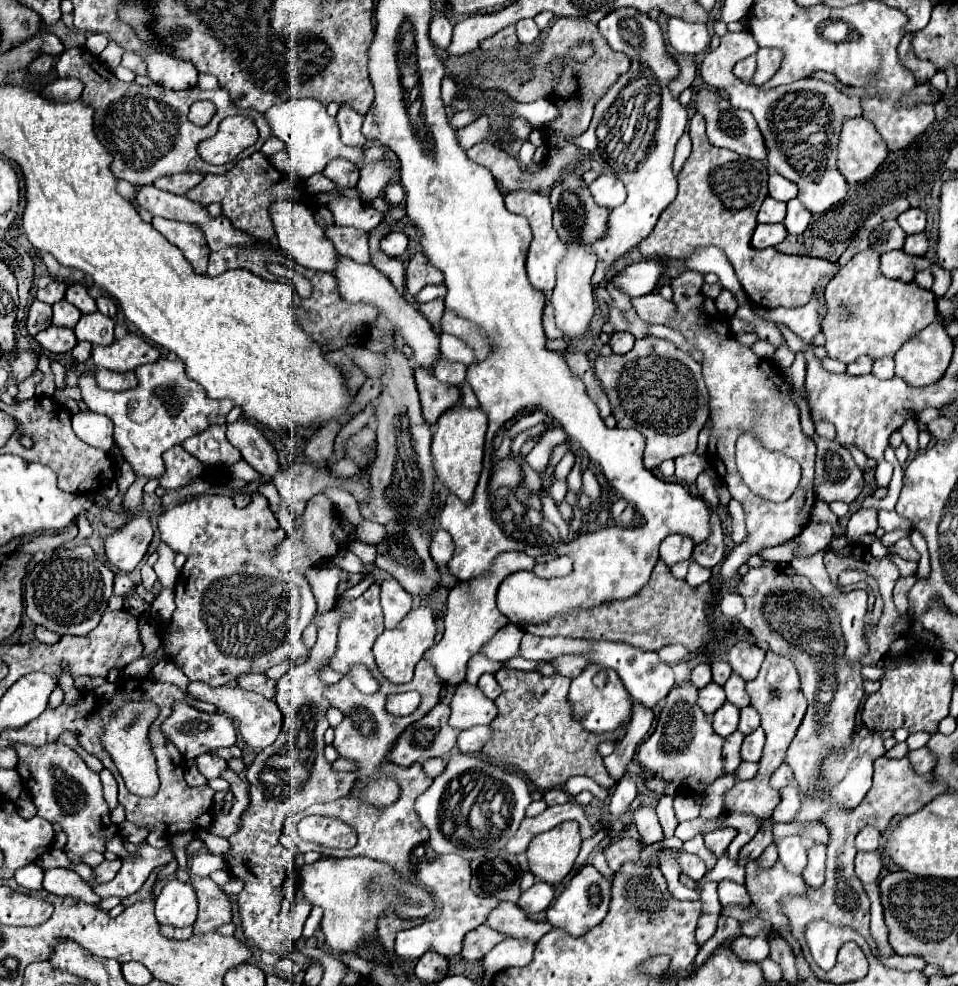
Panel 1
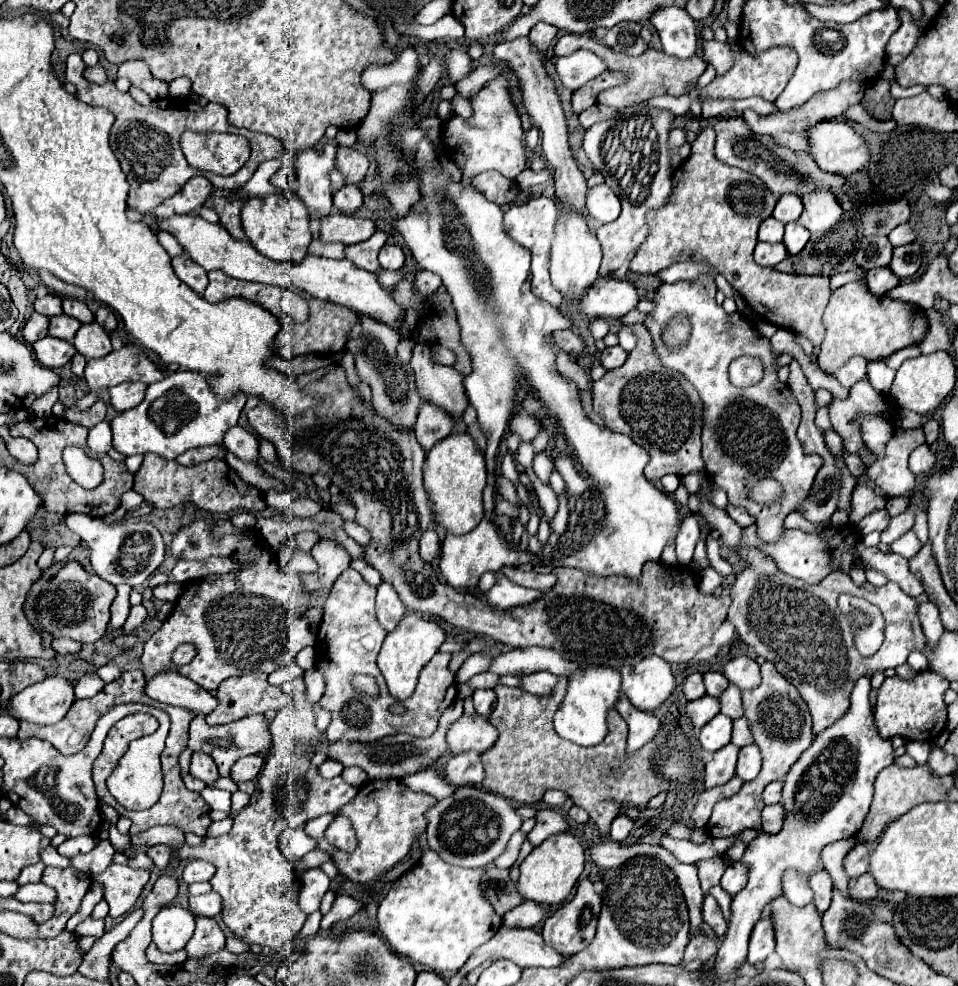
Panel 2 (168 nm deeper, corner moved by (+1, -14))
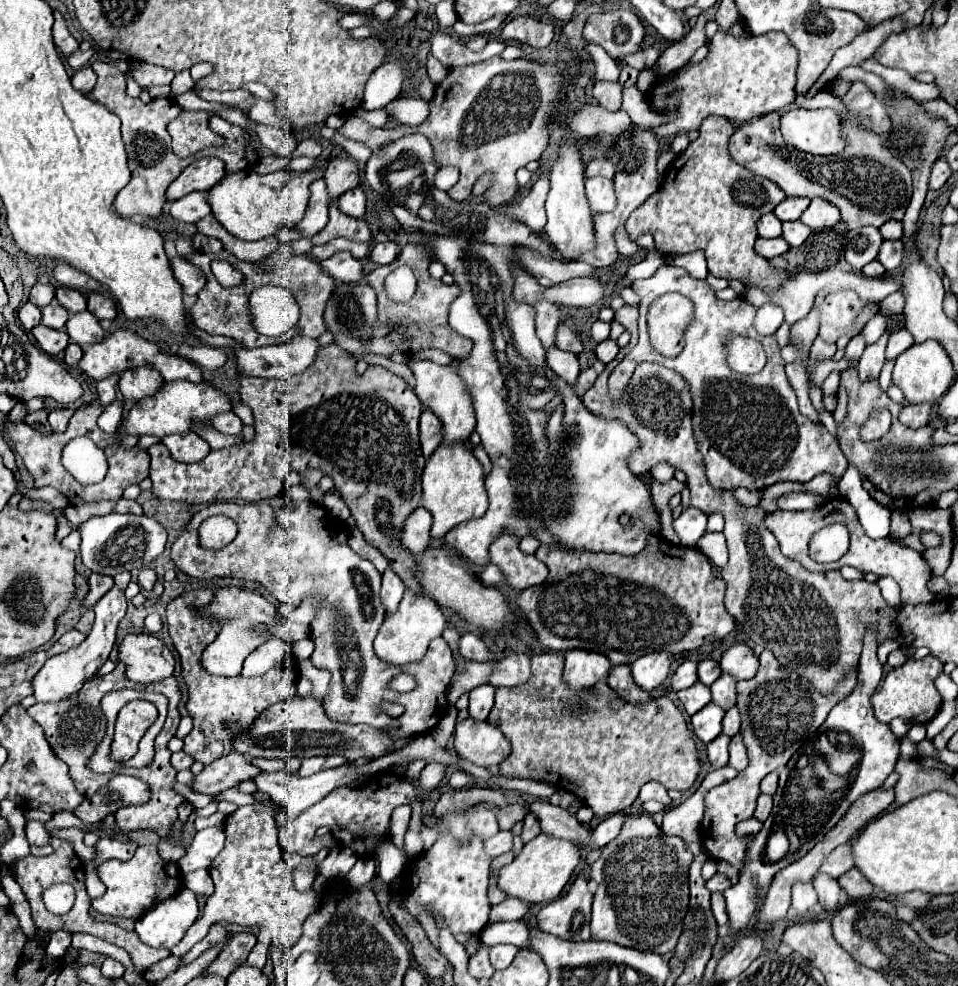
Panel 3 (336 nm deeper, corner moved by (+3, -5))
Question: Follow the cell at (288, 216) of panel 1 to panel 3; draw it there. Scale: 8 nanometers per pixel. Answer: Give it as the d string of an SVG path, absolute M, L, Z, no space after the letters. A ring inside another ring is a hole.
M240 171L228 173L210 189L210 207L214 217L238 239L244 241L258 241L270 235L278 235L282 227L292 229L304 217L310 183L320 177L320 171L278 171L270 175L258 175L254 171Z

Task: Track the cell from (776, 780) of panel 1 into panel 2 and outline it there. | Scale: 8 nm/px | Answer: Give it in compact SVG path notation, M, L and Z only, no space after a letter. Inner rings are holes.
M782 780L768 784L768 786L764 788L764 794L762 794L764 802L766 802L766 804L776 804L776 802L780 802L780 798L782 798L782 786L784 786Z

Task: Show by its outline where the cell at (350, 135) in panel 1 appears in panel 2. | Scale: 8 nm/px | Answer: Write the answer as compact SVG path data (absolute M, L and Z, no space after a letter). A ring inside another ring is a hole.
M344 146L338 148L336 168L342 172L344 184L360 184L366 176L368 166L370 166L370 162L362 152L358 152L354 148L344 148Z

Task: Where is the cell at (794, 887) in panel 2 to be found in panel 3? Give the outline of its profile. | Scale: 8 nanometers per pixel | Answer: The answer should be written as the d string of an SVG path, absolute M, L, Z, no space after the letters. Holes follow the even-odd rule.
M794 883L791 897L791 905L787 913L789 922L799 923L816 917L818 897L812 883Z

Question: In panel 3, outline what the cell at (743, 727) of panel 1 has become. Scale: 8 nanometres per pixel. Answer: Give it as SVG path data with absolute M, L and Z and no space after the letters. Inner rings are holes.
M732 707L726 711L726 717L722 721L722 733L728 737L734 737L736 733L740 733L740 713L738 707Z

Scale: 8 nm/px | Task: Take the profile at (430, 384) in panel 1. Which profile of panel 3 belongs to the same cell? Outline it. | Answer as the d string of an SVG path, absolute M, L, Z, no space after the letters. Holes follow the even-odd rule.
M424 409L420 415L420 447L424 457L428 459L440 443L442 443L442 423L430 409Z

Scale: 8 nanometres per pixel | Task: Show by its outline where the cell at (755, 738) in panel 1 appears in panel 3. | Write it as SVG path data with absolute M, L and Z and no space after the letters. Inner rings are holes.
M734 735L730 741L730 767L734 767L736 771L742 771L748 767L748 753L746 747L742 743L742 735Z

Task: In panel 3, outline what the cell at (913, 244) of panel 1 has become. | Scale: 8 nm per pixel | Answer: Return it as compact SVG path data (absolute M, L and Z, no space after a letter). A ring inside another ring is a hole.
M884 241L882 251L878 253L878 261L886 267L886 271L892 271L902 265L904 259L904 243L902 241Z

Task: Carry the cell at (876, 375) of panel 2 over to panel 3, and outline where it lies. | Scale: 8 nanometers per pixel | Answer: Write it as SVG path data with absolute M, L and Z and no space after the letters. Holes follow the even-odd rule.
M876 313L876 315L864 325L862 337L864 337L866 345L872 345L872 343L876 343L876 341L880 339L880 335L886 331L886 323L888 323L888 319L886 319L884 315Z

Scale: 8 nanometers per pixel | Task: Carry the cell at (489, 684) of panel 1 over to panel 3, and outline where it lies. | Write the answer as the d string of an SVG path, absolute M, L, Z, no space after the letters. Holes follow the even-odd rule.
M480 685L470 691L470 717L476 721L484 721L494 705L494 687L492 685Z

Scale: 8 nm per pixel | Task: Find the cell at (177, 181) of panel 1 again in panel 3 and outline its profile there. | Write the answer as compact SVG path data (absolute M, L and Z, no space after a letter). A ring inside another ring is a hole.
M212 157L196 159L168 187L166 197L168 197L168 201L178 201L192 191L206 191L206 189L214 187L214 183L218 183L224 175L226 175L226 171L224 171L224 163L220 159L212 159Z

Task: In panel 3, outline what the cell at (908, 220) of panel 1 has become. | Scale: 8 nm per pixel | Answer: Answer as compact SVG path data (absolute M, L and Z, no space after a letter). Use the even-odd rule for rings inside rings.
M890 221L890 223L884 223L884 225L880 227L880 233L882 233L884 239L902 239L904 229L902 229L902 223Z

